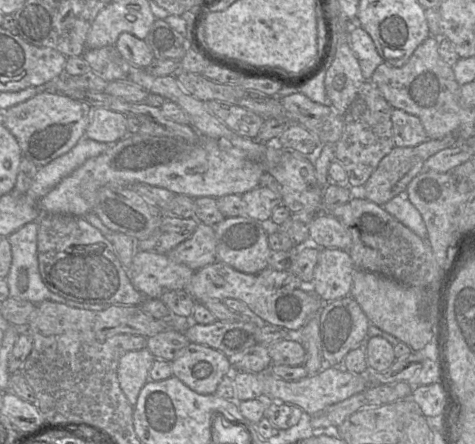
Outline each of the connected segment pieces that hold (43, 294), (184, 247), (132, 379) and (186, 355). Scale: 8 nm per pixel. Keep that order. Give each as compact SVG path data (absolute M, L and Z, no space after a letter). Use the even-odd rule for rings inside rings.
M33 221L25 224L7 237L12 251L12 263L10 271L6 277L9 286L9 297L30 301L35 305L38 305L43 301L50 300L65 304L69 307L95 312L103 311L112 305L111 303L93 304L75 302L50 291L44 284L38 268L37 233L38 221Z
M198 222L194 233L170 250L167 255L193 271L217 261L214 226Z
M147 349L129 351L123 354L117 368L121 390L134 407L142 387L149 379L150 369L156 358Z
M189 343L182 353L171 362L172 375L198 394L215 394L223 377L233 373L233 366L223 352L206 345Z

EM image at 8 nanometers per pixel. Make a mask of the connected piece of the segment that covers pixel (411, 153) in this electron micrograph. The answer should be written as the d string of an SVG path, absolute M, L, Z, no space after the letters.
M450 133L441 139L428 139L427 141L411 147L394 148L381 159L375 171L363 186L349 187L352 198L363 196L365 199L383 206L386 202L400 193L406 193L409 182L420 172L424 162L440 150L449 148L458 143L457 133Z

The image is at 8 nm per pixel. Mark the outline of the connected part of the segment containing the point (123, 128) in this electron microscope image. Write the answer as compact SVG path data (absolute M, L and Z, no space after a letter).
M94 107L85 136L98 142L114 144L128 134L126 116L120 112Z

